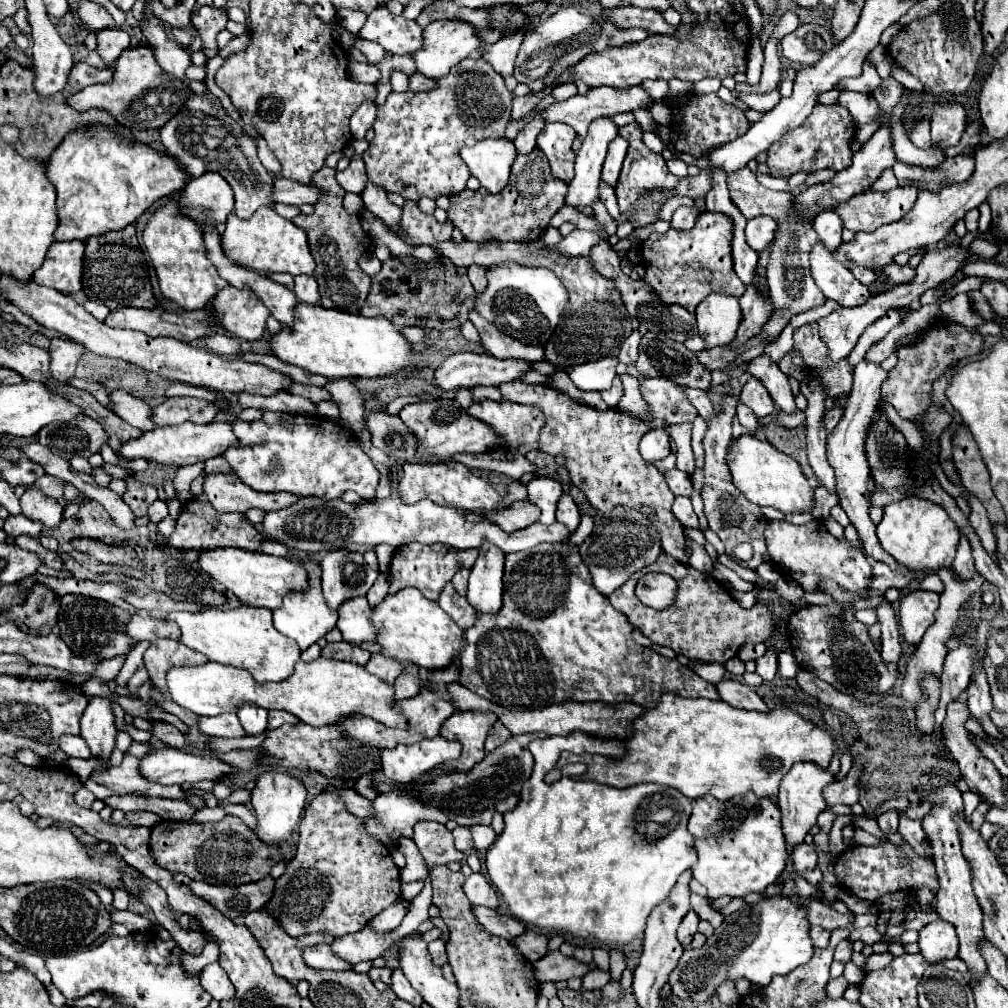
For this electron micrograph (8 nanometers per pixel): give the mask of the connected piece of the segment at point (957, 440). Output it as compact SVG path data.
M962 424L954 430L952 436L952 460L956 462L960 484L984 504L988 520L992 524L1006 524L1006 514L990 488L988 468L980 456L976 440L972 438L972 434L968 434L968 428L964 428Z

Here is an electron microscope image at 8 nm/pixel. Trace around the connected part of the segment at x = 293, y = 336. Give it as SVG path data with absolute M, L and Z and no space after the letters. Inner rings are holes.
M300 302L296 306L296 318L292 326L284 326L280 334L270 338L270 350L282 362L300 366L306 372L326 378L374 378L402 370L412 358L414 350L406 344L398 326L386 318L364 318L360 314L348 314L334 308L322 308ZM338 370L338 372L316 372Z

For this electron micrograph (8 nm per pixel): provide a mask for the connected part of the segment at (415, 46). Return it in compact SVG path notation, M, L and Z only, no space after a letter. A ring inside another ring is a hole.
M376 8L360 30L360 36L378 42L392 54L414 54L422 46L422 28L414 20L392 14L388 8Z

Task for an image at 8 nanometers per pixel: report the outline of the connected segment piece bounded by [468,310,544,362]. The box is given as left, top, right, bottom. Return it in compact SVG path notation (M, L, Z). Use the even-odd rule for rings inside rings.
M470 310L468 318L476 326L476 330L480 332L482 346L486 348L486 352L490 356L496 356L496 358L522 358L522 360L530 360L530 362L544 360L544 348L542 346L528 346L528 344L518 342L512 336L506 336L506 334L498 332L496 326L492 326L490 322L484 322L484 318L476 310Z

